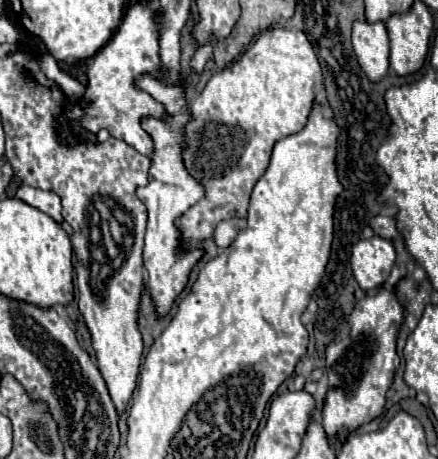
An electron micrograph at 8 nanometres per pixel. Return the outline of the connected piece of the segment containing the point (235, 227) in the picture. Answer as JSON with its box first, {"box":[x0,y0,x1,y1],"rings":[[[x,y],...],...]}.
{"box":[213,219,247,249],"rings":[[[227,219],[227,221],[221,221],[221,223],[217,225],[217,229],[215,229],[215,235],[213,235],[217,247],[223,247],[223,249],[229,247],[229,245],[233,243],[235,235],[237,235],[245,225],[247,225],[245,219]]]}

